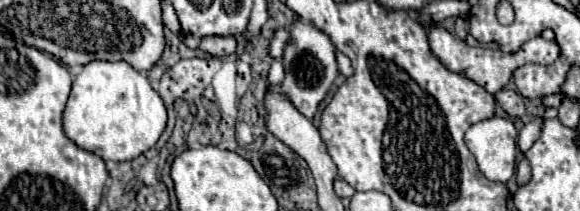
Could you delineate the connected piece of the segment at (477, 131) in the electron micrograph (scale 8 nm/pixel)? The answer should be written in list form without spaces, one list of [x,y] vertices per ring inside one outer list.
[[[493,116],[473,124],[465,134],[465,142],[489,180],[505,184],[515,176],[517,128],[509,118]]]

